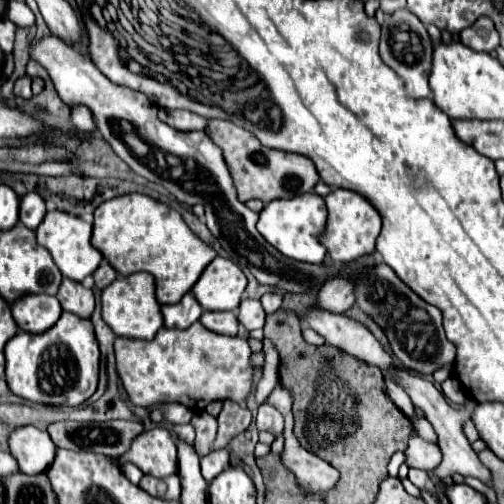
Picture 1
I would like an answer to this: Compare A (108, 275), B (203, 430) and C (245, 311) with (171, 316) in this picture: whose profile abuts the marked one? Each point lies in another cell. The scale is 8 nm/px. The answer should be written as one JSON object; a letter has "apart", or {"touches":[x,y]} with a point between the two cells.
{"A":"apart","B":"apart","C":"apart"}

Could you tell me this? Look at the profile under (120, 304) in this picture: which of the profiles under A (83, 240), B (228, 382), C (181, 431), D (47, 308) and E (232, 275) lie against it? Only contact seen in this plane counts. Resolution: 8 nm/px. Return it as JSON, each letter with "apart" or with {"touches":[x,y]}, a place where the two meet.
{"A":"apart","B":{"touches":[139,339]},"C":"apart","D":"apart","E":"apart"}

